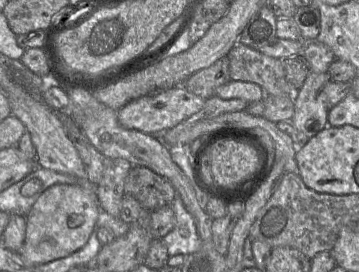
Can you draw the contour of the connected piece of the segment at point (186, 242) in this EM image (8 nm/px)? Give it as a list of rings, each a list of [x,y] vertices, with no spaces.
[[[179,196],[171,204],[175,215],[175,226],[161,240],[165,243],[169,256],[188,255],[202,247],[193,216],[186,210]]]

